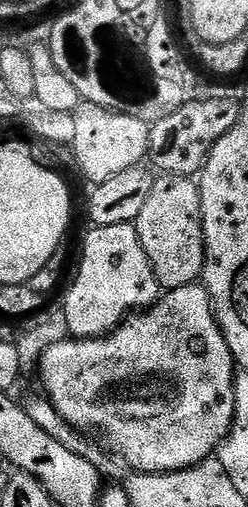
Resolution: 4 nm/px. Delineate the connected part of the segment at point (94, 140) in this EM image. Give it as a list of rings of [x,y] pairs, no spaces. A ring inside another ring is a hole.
[[[86,103],[73,112],[76,121],[76,137],[72,146],[74,159],[78,162],[78,167],[82,170],[82,175],[86,179],[91,179],[91,184],[97,185],[116,177],[116,173],[124,173],[128,169],[139,166],[147,158],[148,137],[150,136],[151,124],[145,123],[142,119],[137,119],[131,115],[121,115],[118,111],[109,111],[106,107],[101,107],[95,103]]]

